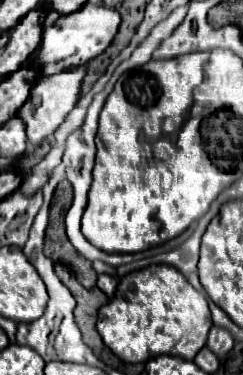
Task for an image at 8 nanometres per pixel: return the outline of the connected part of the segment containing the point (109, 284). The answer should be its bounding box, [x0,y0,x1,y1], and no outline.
[96,274,118,298]

